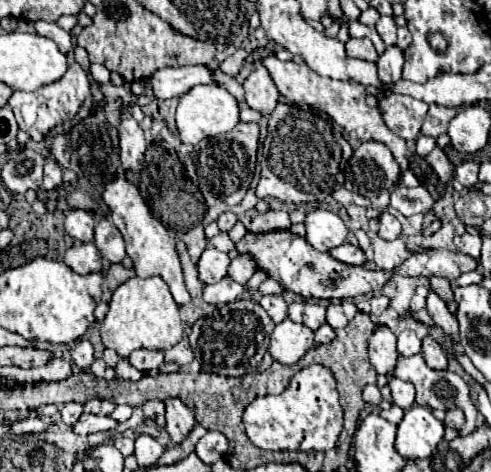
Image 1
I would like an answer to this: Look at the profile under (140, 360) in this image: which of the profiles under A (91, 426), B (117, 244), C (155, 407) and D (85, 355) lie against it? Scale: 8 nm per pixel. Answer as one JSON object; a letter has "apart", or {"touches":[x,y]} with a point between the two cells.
{"A":"apart","B":"apart","C":"apart","D":"apart"}

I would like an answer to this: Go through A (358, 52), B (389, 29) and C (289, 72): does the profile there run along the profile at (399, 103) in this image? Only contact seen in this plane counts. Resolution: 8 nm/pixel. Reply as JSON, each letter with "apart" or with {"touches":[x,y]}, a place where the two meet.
{"A":"apart","B":"apart","C":{"touches":[388,127]}}

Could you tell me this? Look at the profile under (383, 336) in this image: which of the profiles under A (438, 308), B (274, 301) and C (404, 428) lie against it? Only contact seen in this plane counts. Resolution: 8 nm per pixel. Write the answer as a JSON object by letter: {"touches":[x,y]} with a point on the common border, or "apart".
{"A":"apart","B":"apart","C":"apart"}

